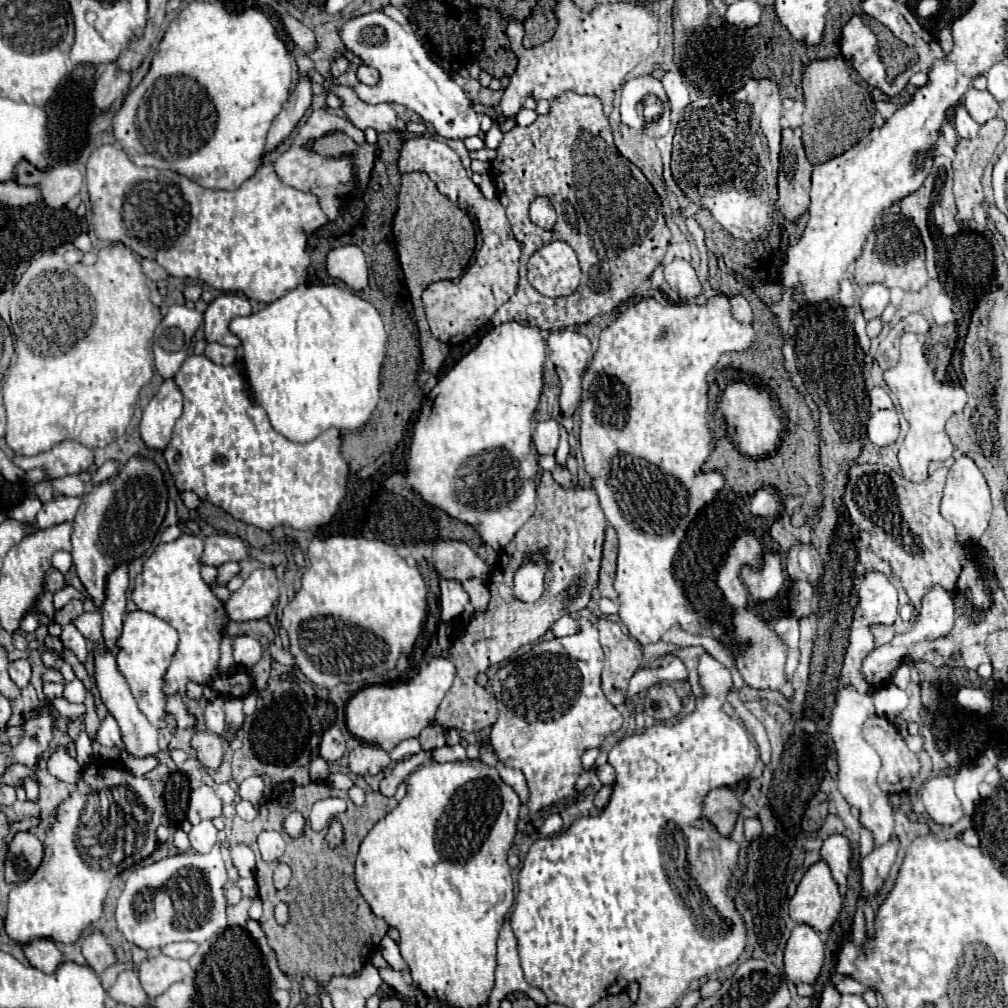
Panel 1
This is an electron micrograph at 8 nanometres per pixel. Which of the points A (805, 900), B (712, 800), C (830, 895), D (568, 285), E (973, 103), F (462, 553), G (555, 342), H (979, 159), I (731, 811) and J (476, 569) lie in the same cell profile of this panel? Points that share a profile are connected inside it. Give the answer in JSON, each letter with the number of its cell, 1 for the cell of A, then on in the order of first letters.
{"A":1,"B":2,"C":1,"D":3,"E":4,"F":5,"G":6,"H":7,"I":2,"J":5}

